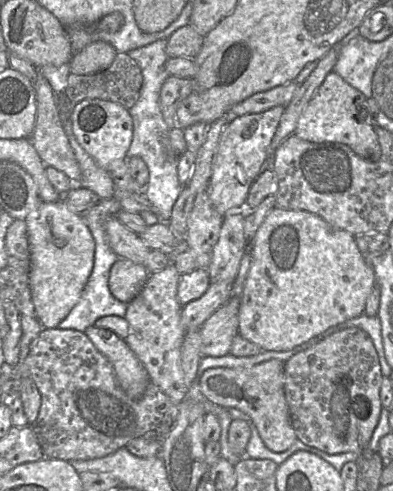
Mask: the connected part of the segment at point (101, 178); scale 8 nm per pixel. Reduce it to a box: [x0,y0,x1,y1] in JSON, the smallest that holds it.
[64,114,114,199]

